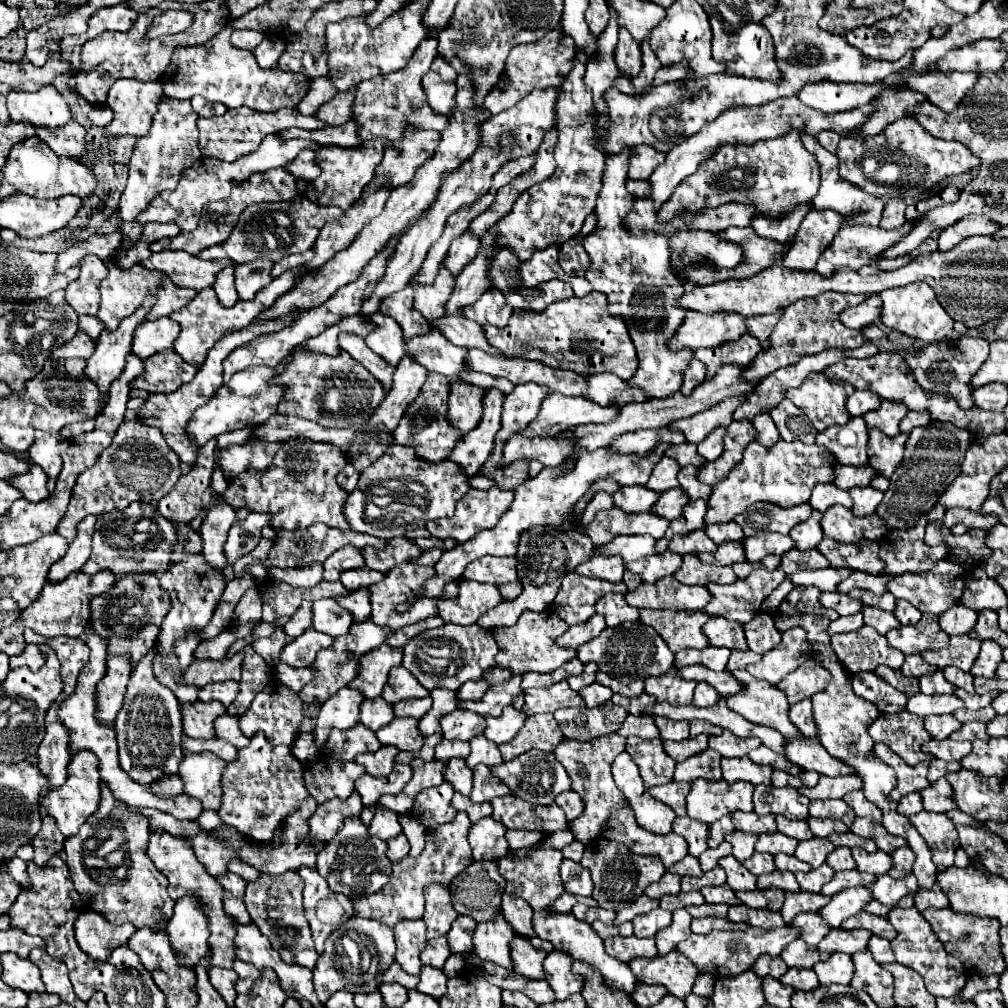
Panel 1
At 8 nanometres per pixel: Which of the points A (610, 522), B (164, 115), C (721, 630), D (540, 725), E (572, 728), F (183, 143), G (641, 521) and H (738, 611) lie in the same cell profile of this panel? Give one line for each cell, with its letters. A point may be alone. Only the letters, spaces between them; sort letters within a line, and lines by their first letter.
A G
B F
C
D
E
H

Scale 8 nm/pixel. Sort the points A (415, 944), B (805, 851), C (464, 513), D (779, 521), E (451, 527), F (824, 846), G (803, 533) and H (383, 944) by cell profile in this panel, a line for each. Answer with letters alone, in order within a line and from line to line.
A
B F
C E
D
G
H

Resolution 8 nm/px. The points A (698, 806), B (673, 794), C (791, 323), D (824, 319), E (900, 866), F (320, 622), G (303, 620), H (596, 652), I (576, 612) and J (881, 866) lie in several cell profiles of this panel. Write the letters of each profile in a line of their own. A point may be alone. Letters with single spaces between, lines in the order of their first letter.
A
B
C D
E
F
G
H
I
J

